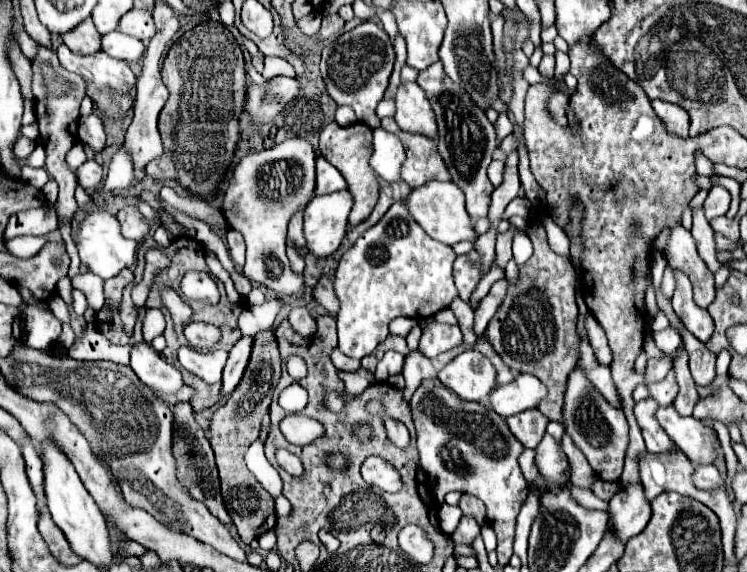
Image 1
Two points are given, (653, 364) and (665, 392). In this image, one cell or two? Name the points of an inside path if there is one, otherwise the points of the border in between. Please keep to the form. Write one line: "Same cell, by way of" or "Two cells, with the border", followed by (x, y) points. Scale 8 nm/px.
Two cells, with the border (647, 386), (663, 381), (672, 367)

